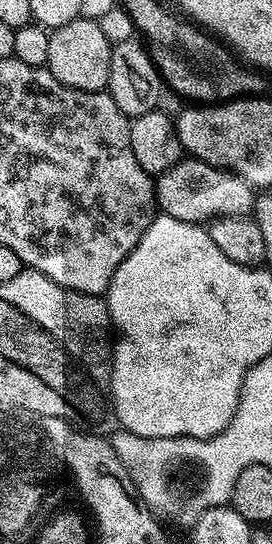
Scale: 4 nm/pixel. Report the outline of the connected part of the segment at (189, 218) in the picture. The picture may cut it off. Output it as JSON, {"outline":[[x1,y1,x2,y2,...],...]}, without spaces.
{"outline":[[182,158,157,177,154,198,165,215,180,218,180,222,205,225,223,216,249,217,254,210,256,192,250,183,225,168,217,168,203,160]]}

